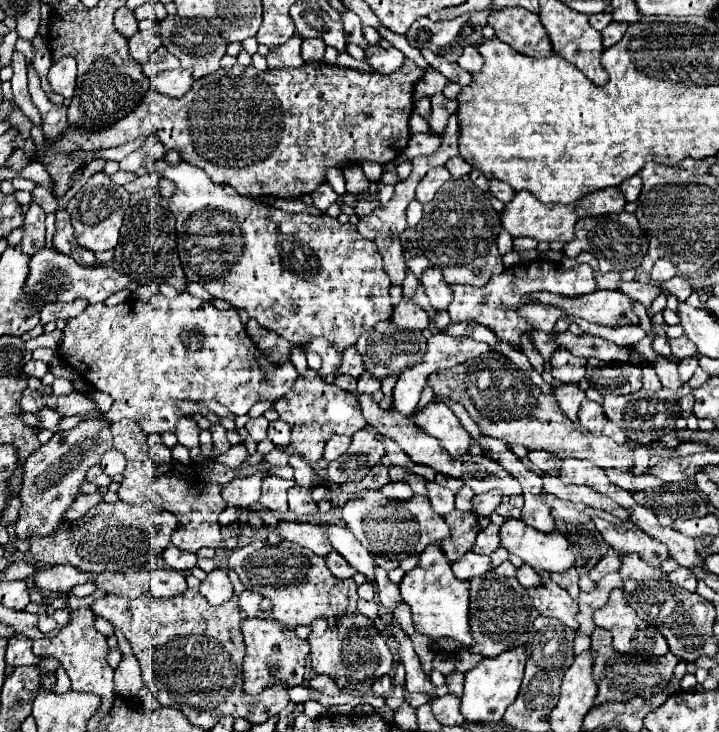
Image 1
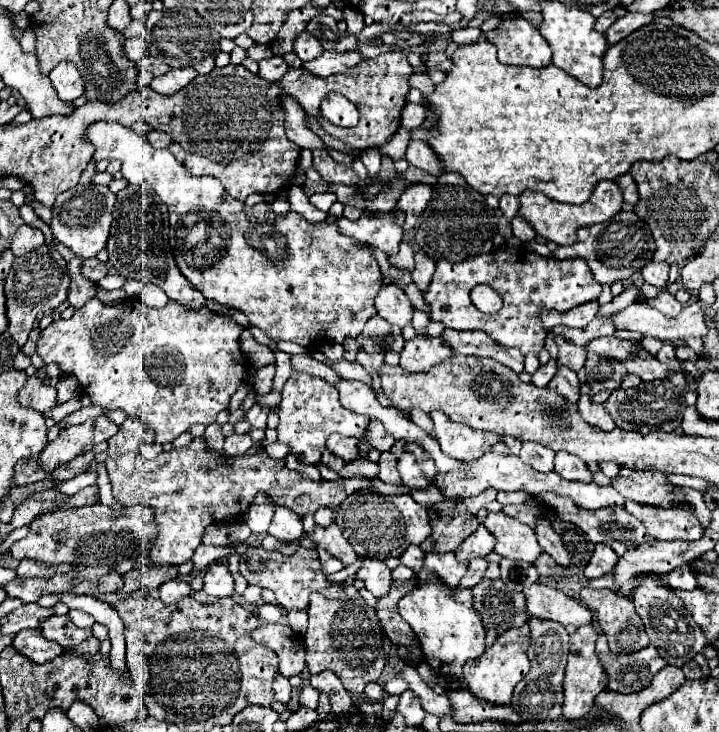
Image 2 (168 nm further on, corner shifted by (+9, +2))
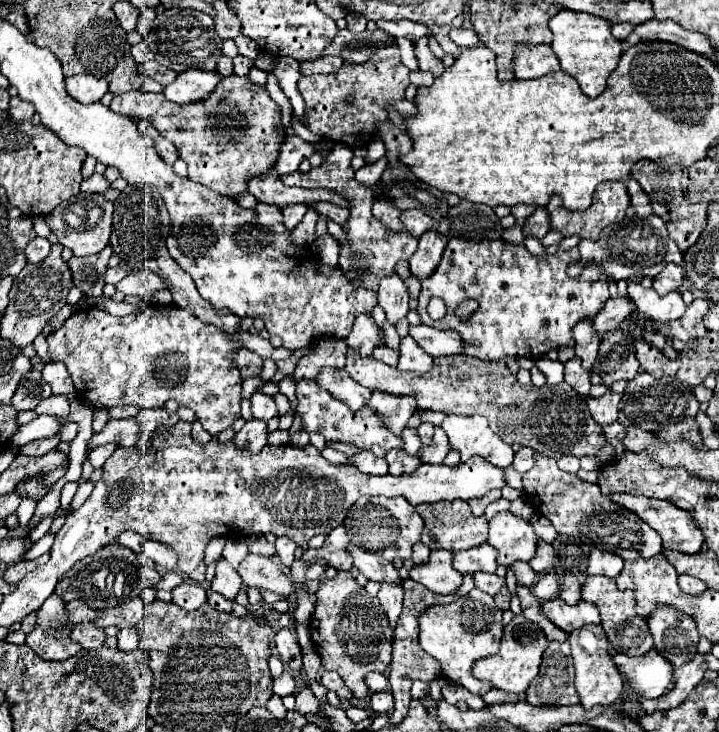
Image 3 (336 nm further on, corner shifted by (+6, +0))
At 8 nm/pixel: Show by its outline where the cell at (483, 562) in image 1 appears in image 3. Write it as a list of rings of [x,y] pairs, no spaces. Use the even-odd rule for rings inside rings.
[[[432,551],[430,561],[426,565],[416,565],[410,569],[410,579],[422,583],[426,589],[434,593],[454,593],[462,585],[462,573],[452,567],[450,551]]]

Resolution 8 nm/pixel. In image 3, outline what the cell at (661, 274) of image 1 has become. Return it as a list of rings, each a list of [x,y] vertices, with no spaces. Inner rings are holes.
[[[668,263],[656,277],[654,277],[654,285],[652,289],[658,295],[668,295],[670,291],[678,291],[682,287],[684,281],[684,269],[680,265]]]

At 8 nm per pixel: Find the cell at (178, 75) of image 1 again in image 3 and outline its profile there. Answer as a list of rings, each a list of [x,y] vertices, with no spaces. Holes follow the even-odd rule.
[[[186,69],[176,75],[174,83],[164,87],[164,97],[174,103],[192,103],[204,99],[210,91],[214,91],[216,83],[222,77],[218,73],[206,73],[200,69]]]

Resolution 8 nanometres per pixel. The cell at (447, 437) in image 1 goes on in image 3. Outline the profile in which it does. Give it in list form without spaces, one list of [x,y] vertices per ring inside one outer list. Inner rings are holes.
[[[446,415],[440,427],[446,431],[450,445],[460,453],[462,461],[478,455],[504,469],[514,459],[512,447],[494,435],[482,417]]]

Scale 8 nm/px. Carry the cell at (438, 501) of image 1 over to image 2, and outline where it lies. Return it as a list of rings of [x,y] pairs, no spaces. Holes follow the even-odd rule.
[[[403,453],[403,455],[399,457],[397,469],[399,469],[401,479],[403,479],[405,485],[409,485],[409,487],[419,487],[419,489],[423,489],[423,487],[429,485],[429,481],[425,479],[423,471],[419,469],[419,465],[417,465],[417,461],[415,461],[415,457],[413,457],[411,453]]]

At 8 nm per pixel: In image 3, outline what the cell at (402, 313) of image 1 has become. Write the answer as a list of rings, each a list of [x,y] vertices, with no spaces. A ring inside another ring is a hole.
[[[390,275],[390,277],[380,281],[378,305],[386,311],[386,317],[392,325],[406,319],[406,315],[410,311],[408,309],[408,299],[410,299],[408,289],[398,275]]]

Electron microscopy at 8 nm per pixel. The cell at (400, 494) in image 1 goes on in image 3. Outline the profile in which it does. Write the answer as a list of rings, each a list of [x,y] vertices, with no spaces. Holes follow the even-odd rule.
[[[390,449],[384,459],[388,461],[388,473],[394,477],[412,473],[414,467],[418,467],[418,459],[410,459],[410,455],[406,455],[402,449]]]

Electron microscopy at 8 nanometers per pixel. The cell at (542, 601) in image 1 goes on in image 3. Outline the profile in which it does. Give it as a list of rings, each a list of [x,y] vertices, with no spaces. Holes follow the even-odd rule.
[[[548,599],[542,603],[542,613],[562,631],[570,633],[572,629],[580,629],[588,623],[600,623],[598,609],[592,603],[578,601],[576,605],[568,605],[564,599]]]

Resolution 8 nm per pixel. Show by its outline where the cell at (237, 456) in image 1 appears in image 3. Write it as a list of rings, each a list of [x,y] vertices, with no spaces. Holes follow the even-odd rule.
[[[250,421],[246,423],[236,435],[234,435],[234,445],[238,451],[246,451],[246,453],[258,453],[264,445],[266,445],[266,437],[268,437],[268,431],[266,431],[266,423],[264,421]]]

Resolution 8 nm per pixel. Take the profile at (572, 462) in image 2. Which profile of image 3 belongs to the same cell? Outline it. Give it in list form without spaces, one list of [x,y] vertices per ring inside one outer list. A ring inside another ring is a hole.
[[[564,455],[564,457],[558,459],[558,467],[560,467],[562,471],[568,471],[568,473],[578,473],[580,461],[578,461],[576,457],[572,457],[572,455]]]

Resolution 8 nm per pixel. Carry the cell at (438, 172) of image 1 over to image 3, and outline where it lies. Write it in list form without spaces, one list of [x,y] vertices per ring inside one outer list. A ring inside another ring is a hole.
[[[406,209],[402,211],[400,215],[406,231],[412,235],[412,237],[420,237],[422,233],[426,233],[432,225],[434,225],[434,219],[428,217],[424,211],[420,209]]]

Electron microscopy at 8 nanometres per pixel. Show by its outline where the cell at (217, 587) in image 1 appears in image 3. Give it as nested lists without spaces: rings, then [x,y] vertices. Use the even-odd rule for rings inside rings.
[[[220,559],[218,565],[216,565],[216,575],[212,579],[212,591],[234,601],[240,585],[242,585],[242,579],[236,573],[236,569],[232,569],[224,559]]]

